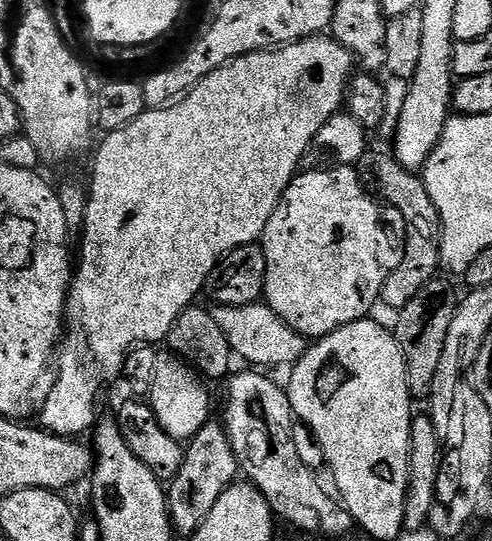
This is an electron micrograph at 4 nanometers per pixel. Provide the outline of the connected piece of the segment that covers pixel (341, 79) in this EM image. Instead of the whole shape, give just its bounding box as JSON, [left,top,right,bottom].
[39,35,353,438]

